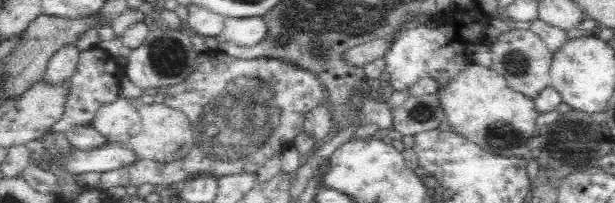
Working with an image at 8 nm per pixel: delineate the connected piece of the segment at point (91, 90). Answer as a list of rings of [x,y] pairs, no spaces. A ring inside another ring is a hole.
[[[92,48],[84,50],[80,53],[79,62],[77,63],[74,74],[71,79],[71,94],[68,97],[67,107],[65,108],[63,118],[53,126],[56,132],[62,132],[64,128],[72,126],[72,124],[88,125],[96,114],[96,110],[105,104],[115,103],[120,96],[120,87],[123,85],[119,81],[117,66],[114,70],[106,72],[108,68],[109,58],[113,58],[110,53],[104,49]],[[104,61],[104,64],[102,64]]]

